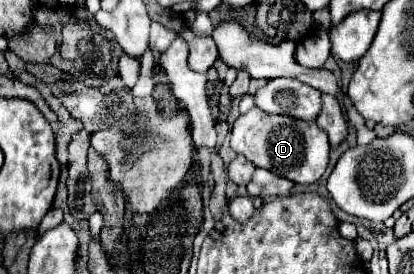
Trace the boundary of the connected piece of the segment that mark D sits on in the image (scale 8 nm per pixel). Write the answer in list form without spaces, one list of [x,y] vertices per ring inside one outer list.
[[[252,107],[248,113],[240,115],[232,125],[232,139],[230,147],[244,155],[254,165],[272,171],[284,179],[290,179],[298,185],[312,185],[316,183],[326,165],[328,165],[328,137],[316,123],[306,123],[300,119],[292,119],[286,115],[272,115],[262,113],[262,109]]]

